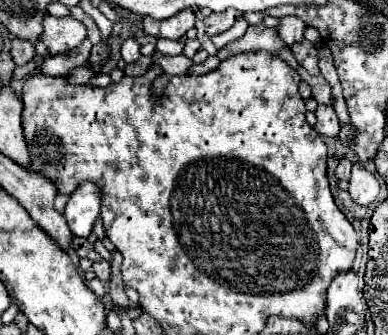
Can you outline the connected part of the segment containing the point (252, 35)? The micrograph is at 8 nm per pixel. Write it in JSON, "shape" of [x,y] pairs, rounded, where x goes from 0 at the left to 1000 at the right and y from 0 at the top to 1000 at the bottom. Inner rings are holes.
{"shape":[[[678,69],[647,75],[647,81],[637,87],[637,99],[631,99],[616,122],[601,122],[601,128],[570,140],[564,158],[559,158],[559,170],[575,182],[575,176],[590,176],[590,170],[616,164],[616,158],[678,152],[678,116],[719,116],[719,104],[714,104],[709,87],[693,87],[693,81],[683,81]]]}

